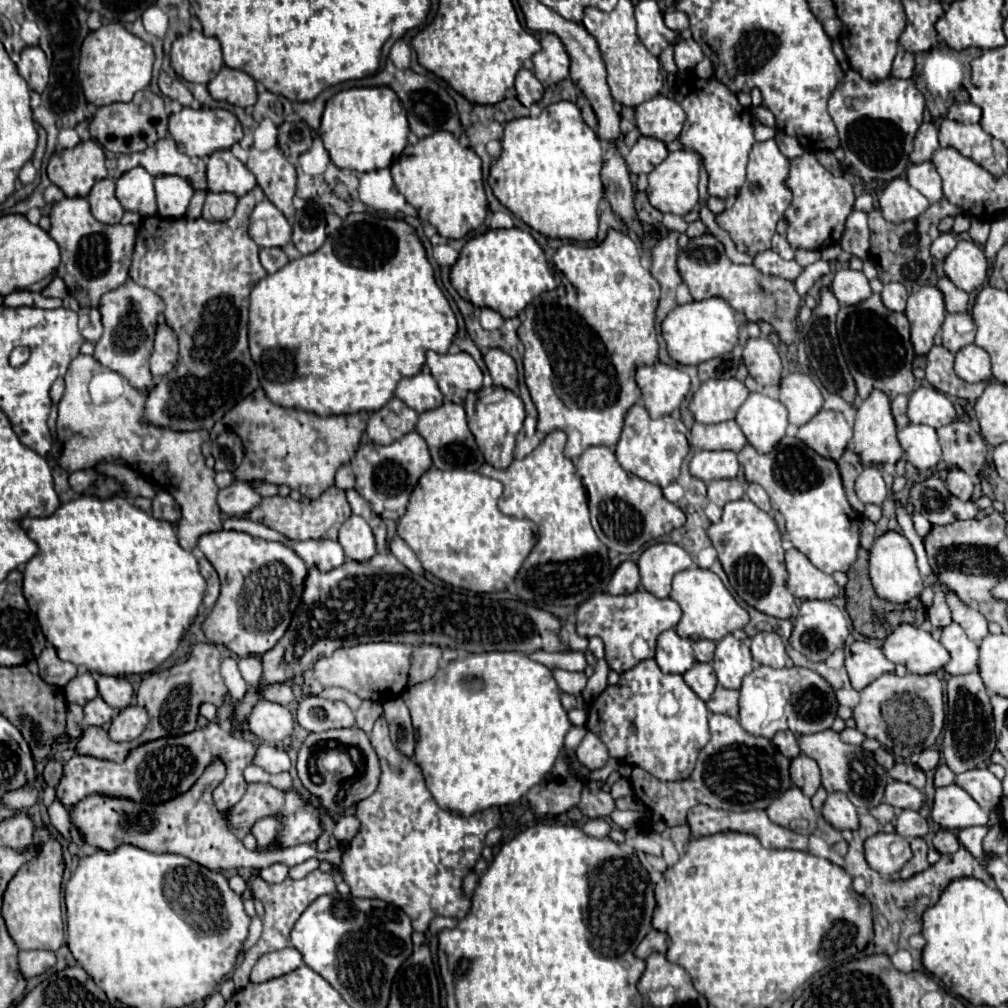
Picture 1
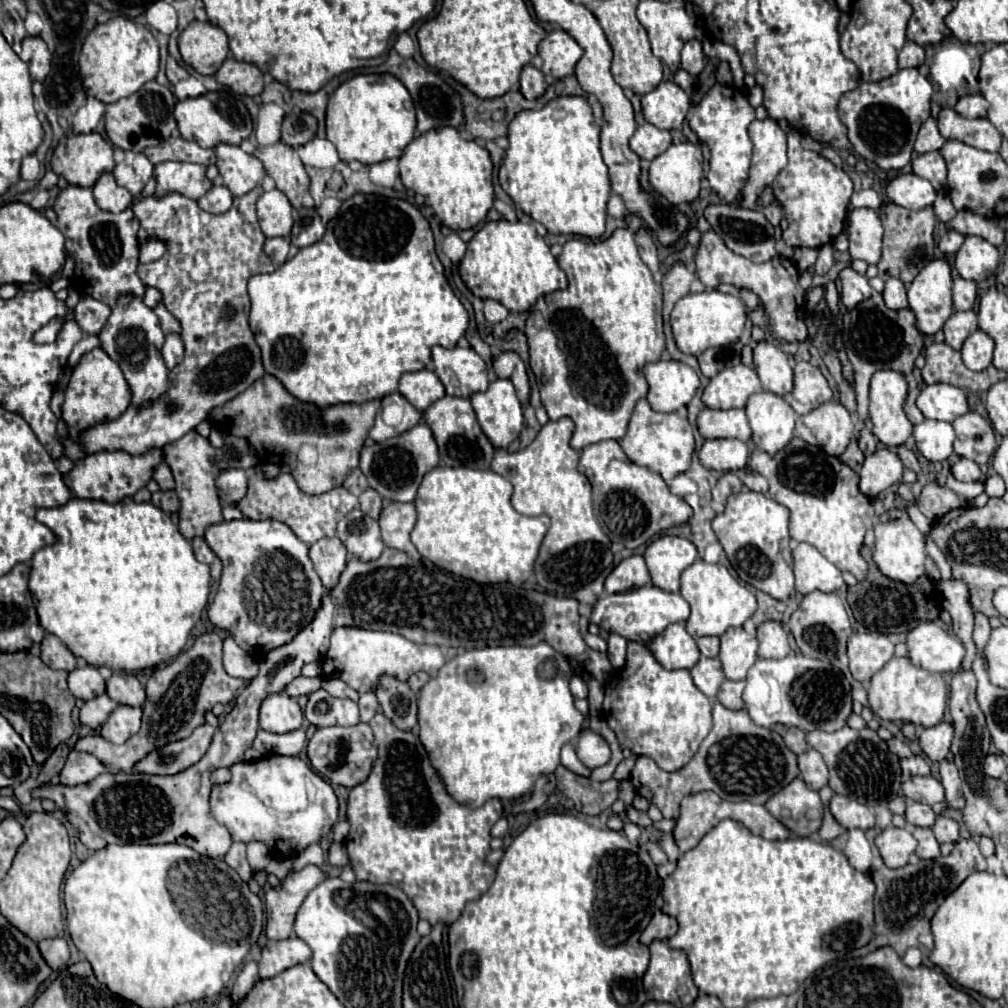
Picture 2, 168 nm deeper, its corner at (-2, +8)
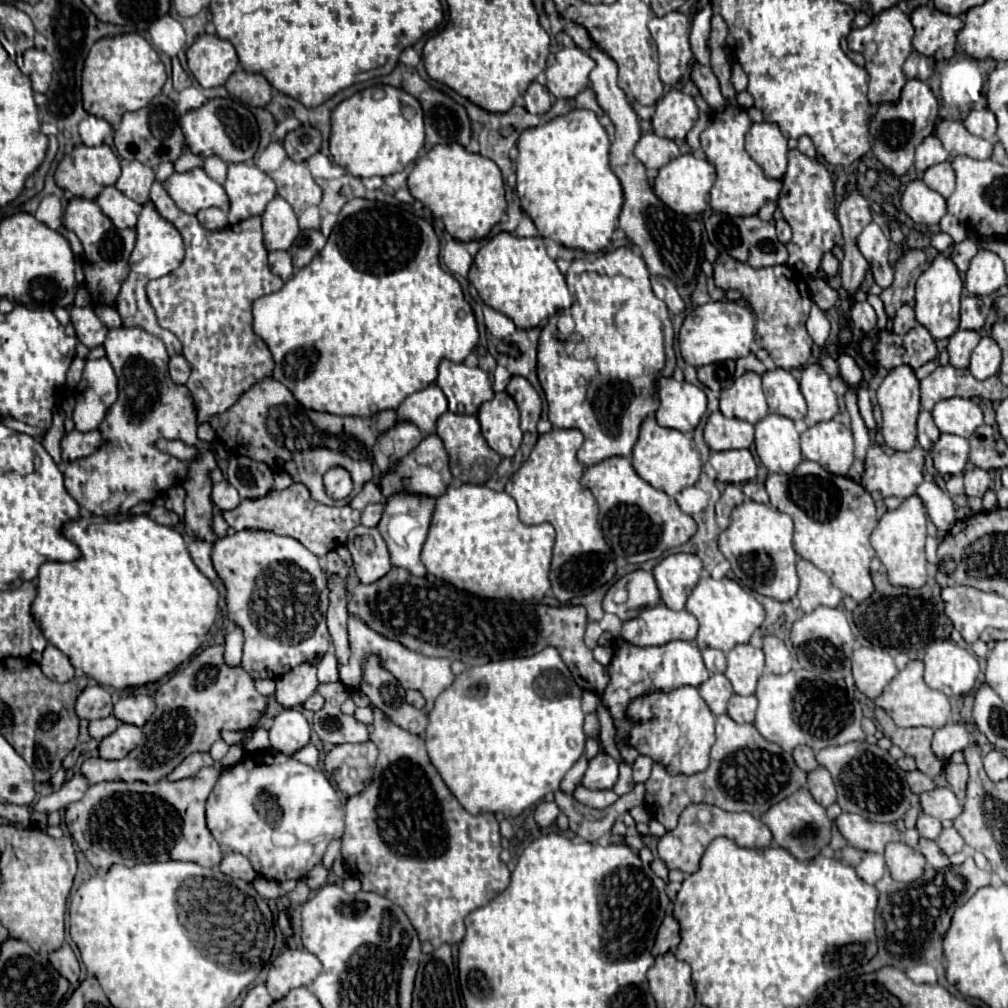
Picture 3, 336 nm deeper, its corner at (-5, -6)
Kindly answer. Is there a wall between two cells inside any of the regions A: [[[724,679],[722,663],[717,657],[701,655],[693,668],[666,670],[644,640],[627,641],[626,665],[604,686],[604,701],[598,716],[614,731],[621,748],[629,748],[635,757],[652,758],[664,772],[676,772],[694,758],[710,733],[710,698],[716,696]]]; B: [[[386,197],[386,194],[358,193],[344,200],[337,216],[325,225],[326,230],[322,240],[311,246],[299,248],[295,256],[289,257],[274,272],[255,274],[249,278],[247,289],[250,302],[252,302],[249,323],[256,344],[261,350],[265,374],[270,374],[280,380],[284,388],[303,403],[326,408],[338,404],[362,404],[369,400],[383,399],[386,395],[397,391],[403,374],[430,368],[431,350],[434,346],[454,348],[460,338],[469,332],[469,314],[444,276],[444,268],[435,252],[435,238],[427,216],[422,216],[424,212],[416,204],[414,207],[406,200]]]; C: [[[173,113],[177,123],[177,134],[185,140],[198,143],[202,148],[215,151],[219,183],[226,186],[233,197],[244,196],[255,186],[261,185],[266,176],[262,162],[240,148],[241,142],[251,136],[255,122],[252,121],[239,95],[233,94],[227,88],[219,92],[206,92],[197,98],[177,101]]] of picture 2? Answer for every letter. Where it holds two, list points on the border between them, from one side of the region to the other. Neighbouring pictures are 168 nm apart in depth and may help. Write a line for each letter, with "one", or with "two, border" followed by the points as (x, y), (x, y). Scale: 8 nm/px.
A: two, border (689, 669), (688, 671), (693, 683), (709, 698)
B: one
C: two, border (239, 145), (222, 142), (212, 148)

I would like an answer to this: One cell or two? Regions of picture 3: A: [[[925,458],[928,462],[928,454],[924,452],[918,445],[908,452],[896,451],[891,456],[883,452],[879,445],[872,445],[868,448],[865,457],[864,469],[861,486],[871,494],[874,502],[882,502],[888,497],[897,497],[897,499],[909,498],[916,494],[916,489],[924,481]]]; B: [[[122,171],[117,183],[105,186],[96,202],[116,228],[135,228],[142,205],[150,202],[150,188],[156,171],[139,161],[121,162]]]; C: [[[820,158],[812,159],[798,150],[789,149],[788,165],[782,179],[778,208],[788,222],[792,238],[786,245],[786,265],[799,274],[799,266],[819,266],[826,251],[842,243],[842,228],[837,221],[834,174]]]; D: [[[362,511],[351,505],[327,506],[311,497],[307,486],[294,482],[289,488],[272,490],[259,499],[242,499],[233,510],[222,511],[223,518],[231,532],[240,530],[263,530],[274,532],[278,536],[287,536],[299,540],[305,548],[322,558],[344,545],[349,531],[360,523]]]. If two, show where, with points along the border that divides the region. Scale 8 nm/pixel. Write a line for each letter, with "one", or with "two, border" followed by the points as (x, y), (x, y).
A: one
B: two, border (113, 185), (127, 196), (142, 204)
C: one
D: one

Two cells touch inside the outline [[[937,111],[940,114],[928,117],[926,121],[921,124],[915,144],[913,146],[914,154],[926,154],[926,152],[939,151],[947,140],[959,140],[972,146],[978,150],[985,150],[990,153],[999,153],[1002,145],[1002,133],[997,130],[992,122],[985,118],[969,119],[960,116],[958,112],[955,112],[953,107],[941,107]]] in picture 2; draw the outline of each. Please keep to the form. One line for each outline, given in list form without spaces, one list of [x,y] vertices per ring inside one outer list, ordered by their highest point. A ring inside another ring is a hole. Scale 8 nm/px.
[[[941,107],[935,114],[940,135],[945,140],[959,140],[978,150],[999,153],[1002,133],[985,118],[969,119],[960,116],[953,107]]]
[[[933,115],[921,124],[913,146],[913,151],[916,155],[939,151],[945,143],[945,138],[940,135],[936,116]]]

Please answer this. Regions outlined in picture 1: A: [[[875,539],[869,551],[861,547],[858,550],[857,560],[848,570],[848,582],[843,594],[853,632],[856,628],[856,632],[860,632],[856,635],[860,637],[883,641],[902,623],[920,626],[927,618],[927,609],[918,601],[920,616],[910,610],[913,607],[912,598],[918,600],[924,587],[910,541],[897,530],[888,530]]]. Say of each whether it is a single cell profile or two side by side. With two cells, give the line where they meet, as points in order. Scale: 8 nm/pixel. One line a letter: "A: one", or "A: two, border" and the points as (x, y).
A: two, border (869, 551), (868, 575), (875, 592), (883, 599), (895, 603), (908, 602), (911, 604)

